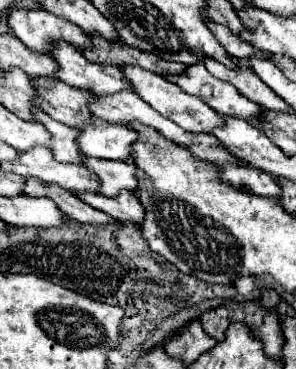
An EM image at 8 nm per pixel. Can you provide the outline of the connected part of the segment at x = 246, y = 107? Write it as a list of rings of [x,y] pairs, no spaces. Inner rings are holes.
[[[196,63],[186,69],[182,75],[168,75],[170,81],[174,81],[178,87],[182,87],[186,93],[200,97],[204,103],[208,103],[214,111],[218,111],[224,117],[244,119],[248,123],[262,121],[262,107],[248,101],[244,95],[240,95],[230,83],[224,83],[210,75],[202,63]]]

